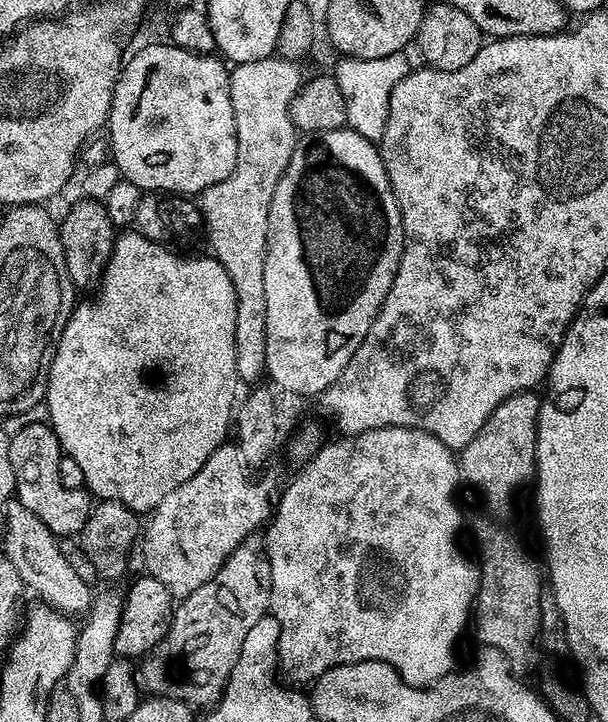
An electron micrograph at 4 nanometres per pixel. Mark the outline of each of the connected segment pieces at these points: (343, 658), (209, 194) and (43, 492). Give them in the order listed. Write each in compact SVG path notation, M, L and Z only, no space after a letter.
M375 428L360 432L357 436L344 436L339 439L333 444L325 443L316 457L297 471L300 473L289 482L288 489L284 493L283 491L279 493L270 523L263 533L272 575L270 615L278 618L280 627L276 651L279 671L289 681L297 680L292 681L297 685L308 683L311 685L338 666L363 660L377 660L389 664L410 686L430 688L457 667L456 643L459 642L464 627L467 624L469 627L476 592L480 589L480 569L477 561L473 557L471 560L460 545L460 508L456 505L457 457L453 449L438 442L434 434L426 434L413 428Z
M267 56L258 62L242 62L235 65L230 72L230 98L234 102L234 122L236 123L236 137L238 138L238 158L230 178L210 186L199 197L200 210L204 214L204 232L208 236L208 244L211 255L224 267L226 274L230 274L230 282L234 282L234 294L236 295L236 317L234 318L234 354L236 355L236 375L241 381L244 380L248 386L255 385L259 376L263 377L266 372L266 250L268 249L268 223L270 222L270 202L286 166L290 166L290 158L296 149L298 129L292 121L292 99L298 95L302 87L301 65L294 60L273 58Z
M27 422L18 434L10 437L8 445L10 446L10 466L14 470L16 479L15 499L32 514L36 514L43 525L48 526L55 536L79 537L86 526L86 516L90 511L89 497L84 488L70 490L62 486L58 478L62 449L52 425L47 422L41 422L41 424Z

